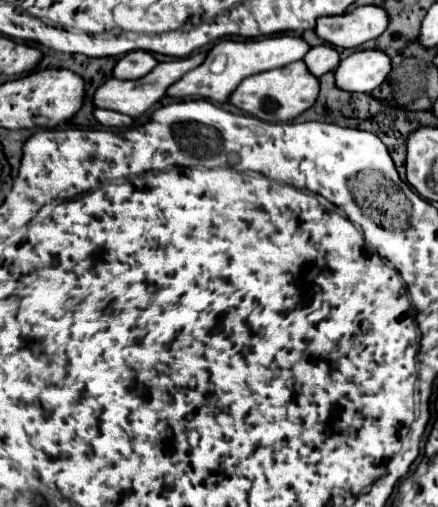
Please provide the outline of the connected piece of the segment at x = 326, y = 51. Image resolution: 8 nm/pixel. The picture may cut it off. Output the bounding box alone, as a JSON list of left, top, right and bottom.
[303,43,339,77]

